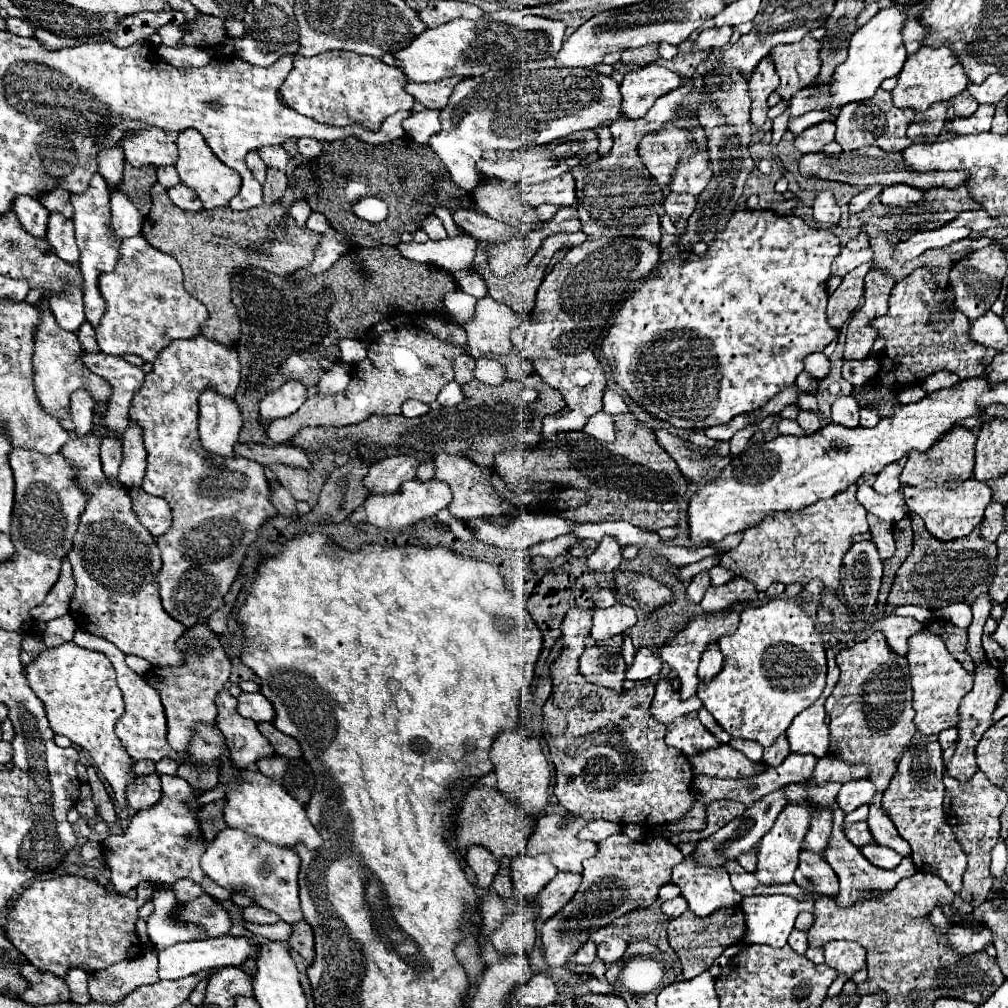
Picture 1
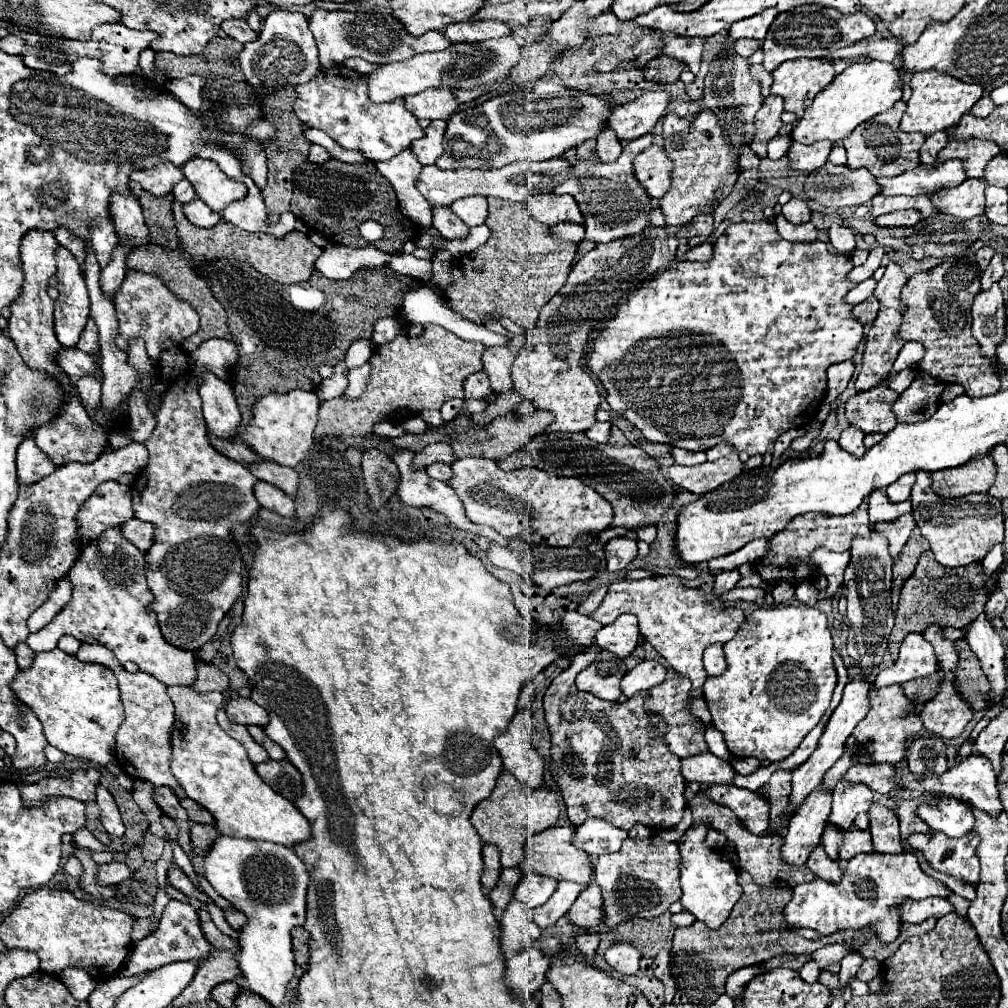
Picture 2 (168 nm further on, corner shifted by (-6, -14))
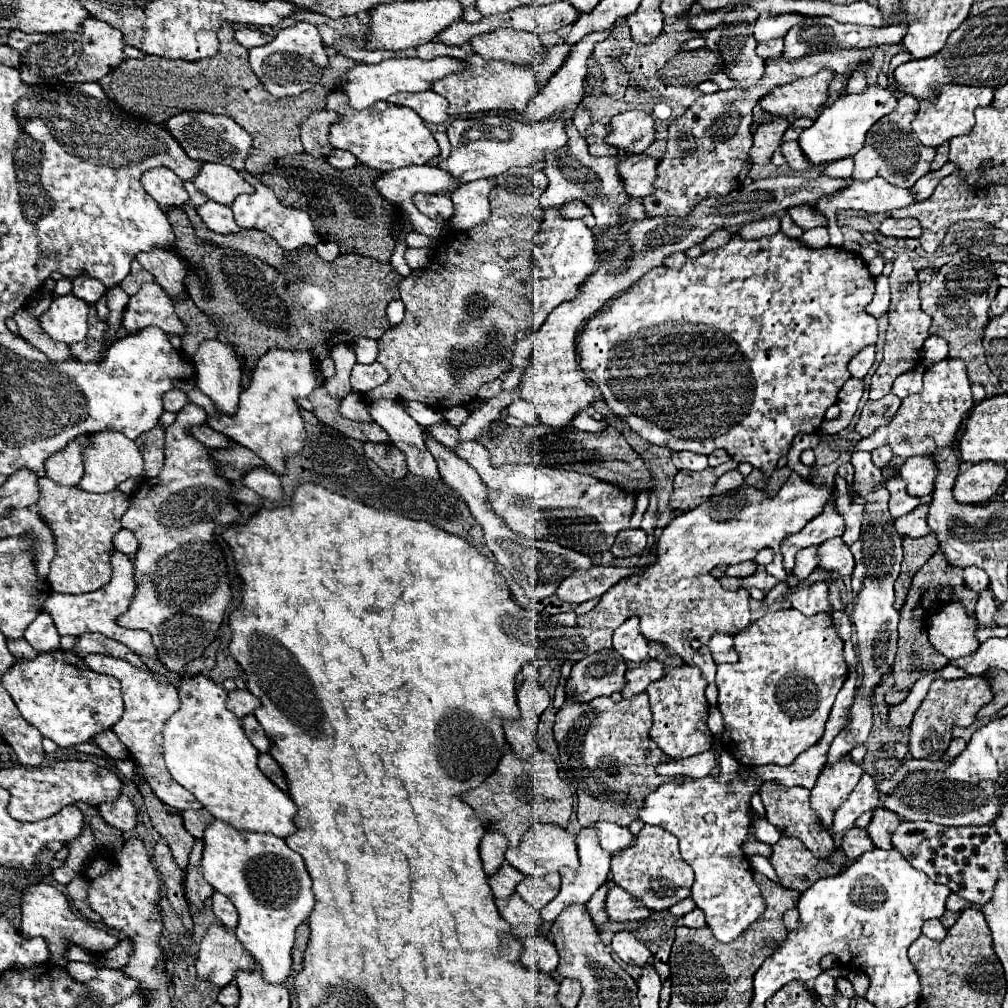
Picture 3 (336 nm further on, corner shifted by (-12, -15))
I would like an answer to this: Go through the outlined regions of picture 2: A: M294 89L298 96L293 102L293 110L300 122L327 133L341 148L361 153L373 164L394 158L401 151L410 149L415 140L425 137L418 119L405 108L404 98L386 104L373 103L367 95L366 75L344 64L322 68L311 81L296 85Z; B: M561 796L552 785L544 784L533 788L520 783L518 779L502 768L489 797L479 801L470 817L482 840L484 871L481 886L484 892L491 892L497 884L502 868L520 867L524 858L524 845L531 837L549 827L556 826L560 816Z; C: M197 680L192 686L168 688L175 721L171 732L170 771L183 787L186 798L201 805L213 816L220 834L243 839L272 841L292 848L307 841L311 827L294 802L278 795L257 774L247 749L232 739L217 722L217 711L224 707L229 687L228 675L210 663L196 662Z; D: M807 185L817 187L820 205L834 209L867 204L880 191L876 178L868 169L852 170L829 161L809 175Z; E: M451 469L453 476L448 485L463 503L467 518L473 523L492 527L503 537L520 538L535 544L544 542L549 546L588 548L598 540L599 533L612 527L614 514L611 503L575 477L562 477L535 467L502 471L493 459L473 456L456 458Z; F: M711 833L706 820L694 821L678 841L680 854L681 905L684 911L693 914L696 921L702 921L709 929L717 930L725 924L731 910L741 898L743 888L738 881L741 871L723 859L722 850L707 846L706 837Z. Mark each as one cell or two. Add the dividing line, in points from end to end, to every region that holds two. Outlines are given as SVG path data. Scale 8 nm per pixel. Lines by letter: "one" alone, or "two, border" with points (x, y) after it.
A: one
B: two, border (482, 844), (490, 842), (497, 847), (499, 862), (502, 867)
C: two, border (192, 685), (198, 692), (217, 690), (225, 694)
D: one
E: one
F: one

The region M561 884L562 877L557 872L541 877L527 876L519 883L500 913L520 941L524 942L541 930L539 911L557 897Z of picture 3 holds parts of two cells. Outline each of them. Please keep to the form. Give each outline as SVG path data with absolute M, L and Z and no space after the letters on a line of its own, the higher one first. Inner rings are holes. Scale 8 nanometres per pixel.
M550 872L541 877L527 876L519 883L515 893L534 909L541 910L557 897L561 884L562 877L557 872Z
M513 893L500 913L505 923L510 924L515 937L524 942L526 938L537 935L541 930L542 920L539 911L525 899L521 899L521 896Z

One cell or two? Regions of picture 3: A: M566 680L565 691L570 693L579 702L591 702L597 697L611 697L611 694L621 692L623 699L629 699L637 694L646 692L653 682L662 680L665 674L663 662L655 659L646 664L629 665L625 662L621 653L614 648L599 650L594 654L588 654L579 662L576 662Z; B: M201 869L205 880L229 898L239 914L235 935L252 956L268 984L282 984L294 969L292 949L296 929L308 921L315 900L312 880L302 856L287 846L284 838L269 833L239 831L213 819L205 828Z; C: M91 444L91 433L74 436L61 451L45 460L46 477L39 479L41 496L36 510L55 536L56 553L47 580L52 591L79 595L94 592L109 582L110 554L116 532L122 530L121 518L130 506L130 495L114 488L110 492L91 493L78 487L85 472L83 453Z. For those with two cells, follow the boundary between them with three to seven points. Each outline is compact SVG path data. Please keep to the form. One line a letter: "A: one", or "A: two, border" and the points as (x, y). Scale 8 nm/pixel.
A: two, border (630, 665), (624, 673), (626, 683), (621, 692)
B: one
C: two, border (45, 477), (49, 477), (61, 485), (77, 486)

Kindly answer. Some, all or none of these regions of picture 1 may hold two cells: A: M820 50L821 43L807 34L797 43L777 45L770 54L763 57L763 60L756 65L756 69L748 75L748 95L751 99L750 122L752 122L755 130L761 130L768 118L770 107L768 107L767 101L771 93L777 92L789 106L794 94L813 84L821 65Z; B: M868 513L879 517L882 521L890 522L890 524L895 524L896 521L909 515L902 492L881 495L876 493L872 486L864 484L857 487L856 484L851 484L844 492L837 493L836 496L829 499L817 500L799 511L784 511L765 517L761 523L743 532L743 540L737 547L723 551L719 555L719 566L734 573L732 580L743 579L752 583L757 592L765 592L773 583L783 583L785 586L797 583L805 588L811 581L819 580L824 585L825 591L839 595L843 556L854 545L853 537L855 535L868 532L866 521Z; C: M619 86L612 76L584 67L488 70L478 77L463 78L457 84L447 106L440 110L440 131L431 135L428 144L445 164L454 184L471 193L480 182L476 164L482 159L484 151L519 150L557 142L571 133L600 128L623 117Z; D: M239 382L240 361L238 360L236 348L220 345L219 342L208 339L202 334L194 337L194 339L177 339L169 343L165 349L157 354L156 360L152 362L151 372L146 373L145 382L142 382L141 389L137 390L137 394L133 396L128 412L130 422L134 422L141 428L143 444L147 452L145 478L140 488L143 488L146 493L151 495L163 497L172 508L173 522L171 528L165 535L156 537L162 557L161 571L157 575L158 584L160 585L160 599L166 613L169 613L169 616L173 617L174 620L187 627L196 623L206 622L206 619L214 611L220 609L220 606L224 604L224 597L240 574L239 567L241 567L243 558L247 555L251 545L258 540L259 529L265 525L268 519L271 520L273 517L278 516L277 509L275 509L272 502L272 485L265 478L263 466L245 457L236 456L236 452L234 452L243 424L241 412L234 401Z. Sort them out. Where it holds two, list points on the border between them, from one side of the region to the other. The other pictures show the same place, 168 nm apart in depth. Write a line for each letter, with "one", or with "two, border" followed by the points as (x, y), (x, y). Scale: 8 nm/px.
A: two, border (770, 54), (769, 56), (774, 64), (776, 74), (779, 77), (776, 91)
B: two, border (858, 487), (855, 492), (856, 499), (868, 512)
C: one
D: two, border (233, 400), (206, 389), (198, 397), (197, 431), (199, 442), (209, 455), (235, 456)

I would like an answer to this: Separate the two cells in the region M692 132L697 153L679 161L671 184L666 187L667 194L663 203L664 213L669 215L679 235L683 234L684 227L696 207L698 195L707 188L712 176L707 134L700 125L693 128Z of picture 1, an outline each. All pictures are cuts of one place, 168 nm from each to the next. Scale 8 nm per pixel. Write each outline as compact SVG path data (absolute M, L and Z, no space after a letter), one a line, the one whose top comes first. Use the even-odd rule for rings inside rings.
M700 125L693 128L692 132L692 141L696 145L697 153L679 161L677 170L673 172L671 184L666 189L670 192L698 196L710 183L712 170L707 134Z
M667 191L663 203L664 213L669 215L668 217L678 230L679 235L683 234L684 227L696 207L697 200L698 196Z

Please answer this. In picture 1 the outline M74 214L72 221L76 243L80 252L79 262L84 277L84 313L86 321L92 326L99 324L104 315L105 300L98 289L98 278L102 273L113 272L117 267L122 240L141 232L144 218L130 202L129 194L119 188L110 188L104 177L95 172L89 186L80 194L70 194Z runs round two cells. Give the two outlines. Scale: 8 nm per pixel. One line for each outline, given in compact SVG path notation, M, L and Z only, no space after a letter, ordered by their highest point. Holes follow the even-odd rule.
M95 172L90 179L89 186L80 194L70 194L70 202L74 214L72 221L76 235L76 243L80 252L79 262L82 277L84 277L84 313L86 321L92 326L99 324L104 315L105 300L98 289L98 278L102 273L113 272L117 267L118 258L122 247L122 239L116 237L110 226L111 206L110 196L112 188L99 172Z
M112 188L110 206L110 226L116 233L116 237L125 240L126 237L132 237L141 232L144 218L133 206L133 202L130 202L129 194L120 191L119 188Z

